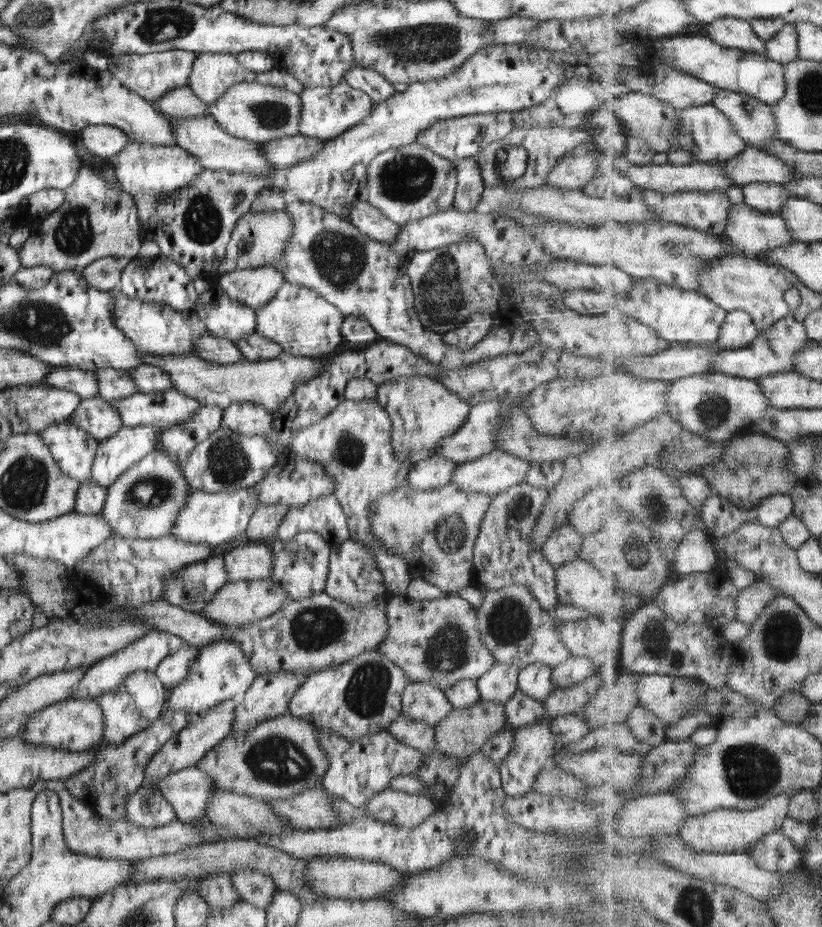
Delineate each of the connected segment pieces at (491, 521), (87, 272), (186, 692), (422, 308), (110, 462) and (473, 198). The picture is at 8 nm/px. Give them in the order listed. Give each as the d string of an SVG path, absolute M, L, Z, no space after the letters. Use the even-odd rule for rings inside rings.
M526 481L493 496L475 540L470 586L483 591L498 590L512 584L528 586L527 589L544 610L554 610L559 604L556 567L531 543L534 525L549 497L550 492L543 486L533 486Z
M130 257L99 258L80 272L82 278L90 287L108 291L120 285L122 271L132 259Z
M221 637L221 640L202 646L199 656L191 664L186 680L168 690L166 710L186 709L196 716L204 714L208 709L232 699L236 694L246 692L255 677L256 673L252 670L250 661L243 654L242 646L233 642L231 638Z
M476 239L460 240L408 258L406 273L416 301L420 323L438 333L460 328L474 313L494 313L508 307L503 286L492 276L491 262Z
M122 426L116 434L99 441L89 481L110 486L125 470L158 447L158 428Z
M468 156L455 161L457 187L452 207L469 213L476 211L483 191L483 176L475 157Z

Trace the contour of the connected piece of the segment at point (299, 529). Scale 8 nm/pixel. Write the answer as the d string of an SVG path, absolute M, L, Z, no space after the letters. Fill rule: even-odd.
M334 495L323 496L306 506L289 507L277 530L277 540L292 541L298 533L316 532L332 544L350 538L350 531L341 504Z

